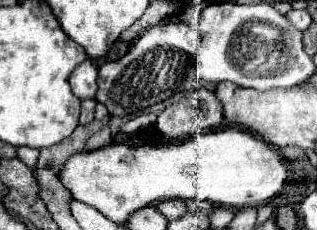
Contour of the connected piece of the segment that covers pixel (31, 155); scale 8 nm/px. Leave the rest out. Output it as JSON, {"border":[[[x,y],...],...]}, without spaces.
{"border":[[[16,147],[16,155],[28,165],[28,167],[34,167],[36,161],[38,161],[38,149],[32,149],[32,147]]]}

